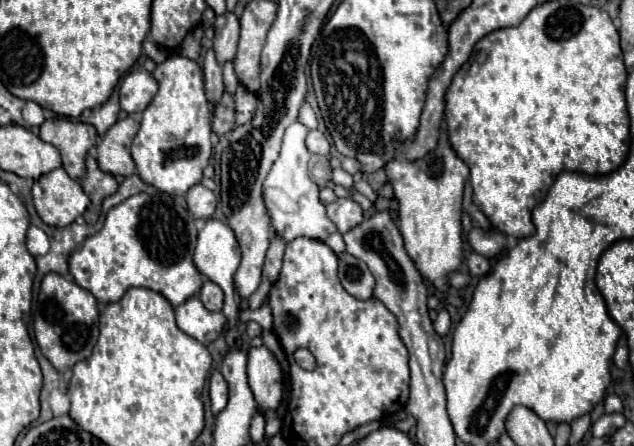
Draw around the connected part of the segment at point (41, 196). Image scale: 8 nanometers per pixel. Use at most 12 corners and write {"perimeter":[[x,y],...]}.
{"perimeter":[[64,168],[36,182],[48,226],[72,224],[90,204]]}

